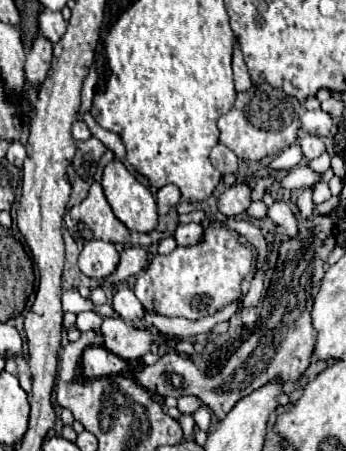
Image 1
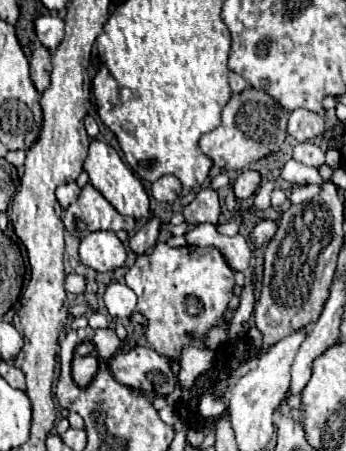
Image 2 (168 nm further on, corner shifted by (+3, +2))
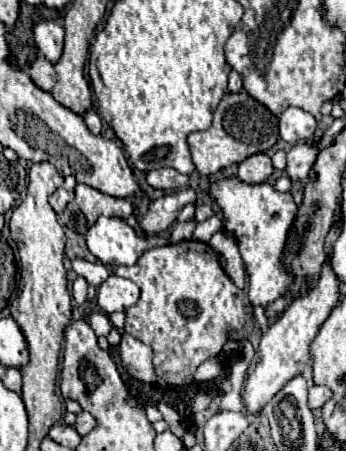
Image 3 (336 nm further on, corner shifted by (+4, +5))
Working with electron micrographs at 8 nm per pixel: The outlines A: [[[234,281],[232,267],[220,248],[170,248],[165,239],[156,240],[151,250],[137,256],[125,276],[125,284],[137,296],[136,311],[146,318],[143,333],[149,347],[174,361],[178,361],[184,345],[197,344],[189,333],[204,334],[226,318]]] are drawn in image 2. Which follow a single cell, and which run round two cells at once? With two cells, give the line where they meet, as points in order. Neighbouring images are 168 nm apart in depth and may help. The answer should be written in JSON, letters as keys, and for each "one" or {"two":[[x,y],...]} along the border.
{"A":"one"}

